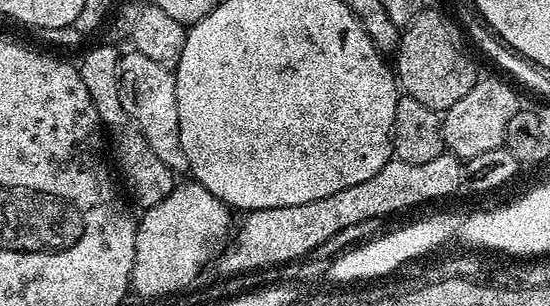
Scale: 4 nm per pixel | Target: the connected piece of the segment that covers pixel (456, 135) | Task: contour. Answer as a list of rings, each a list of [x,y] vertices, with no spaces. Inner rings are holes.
[[[479,77],[472,92],[466,93],[461,100],[456,100],[456,104],[452,104],[452,108],[444,111],[441,115],[443,144],[449,153],[465,160],[504,146],[508,122],[520,109],[518,94],[513,90],[515,87],[506,82],[498,78]]]

